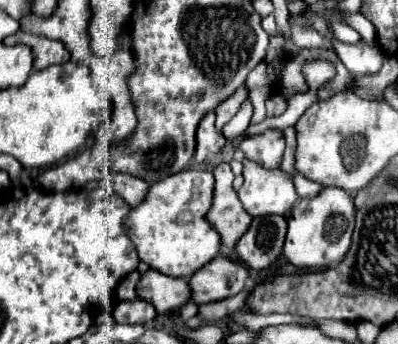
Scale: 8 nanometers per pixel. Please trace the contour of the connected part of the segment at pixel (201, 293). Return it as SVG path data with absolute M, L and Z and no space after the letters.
M220 254L190 278L192 302L204 304L236 296L246 286L248 276L246 266Z

